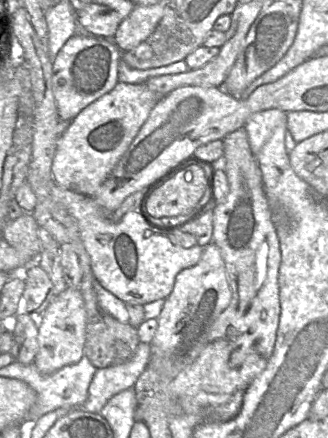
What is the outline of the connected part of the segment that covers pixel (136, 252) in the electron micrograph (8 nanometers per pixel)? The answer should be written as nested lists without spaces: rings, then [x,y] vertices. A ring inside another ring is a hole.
[[[55,182],[51,183],[51,198],[76,220],[96,280],[124,303],[145,305],[158,299],[166,299],[174,288],[176,276],[183,269],[195,266],[202,257],[204,247],[184,247],[173,235],[173,232],[179,230],[164,231],[154,228],[139,211],[130,211],[119,222],[113,222],[111,215],[106,214],[92,197],[64,189]]]

